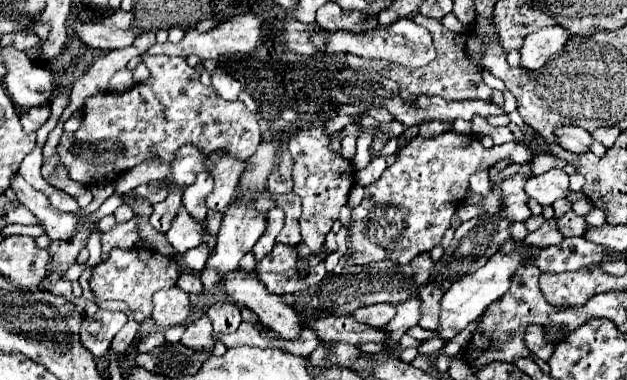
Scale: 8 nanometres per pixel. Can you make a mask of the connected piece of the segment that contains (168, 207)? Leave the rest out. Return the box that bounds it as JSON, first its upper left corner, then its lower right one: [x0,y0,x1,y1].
[150,190,182,234]

